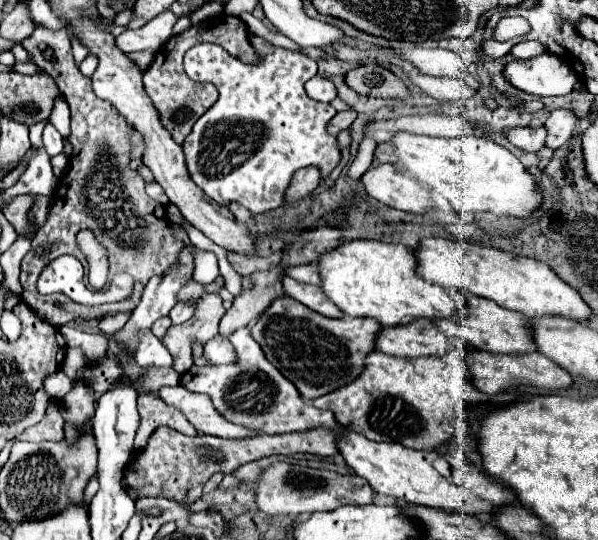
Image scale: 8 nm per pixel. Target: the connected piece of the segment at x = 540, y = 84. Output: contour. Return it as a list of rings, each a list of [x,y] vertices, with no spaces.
[[[542,53],[526,61],[514,59],[504,65],[502,75],[516,89],[538,97],[566,95],[576,83],[576,73],[552,53]]]

